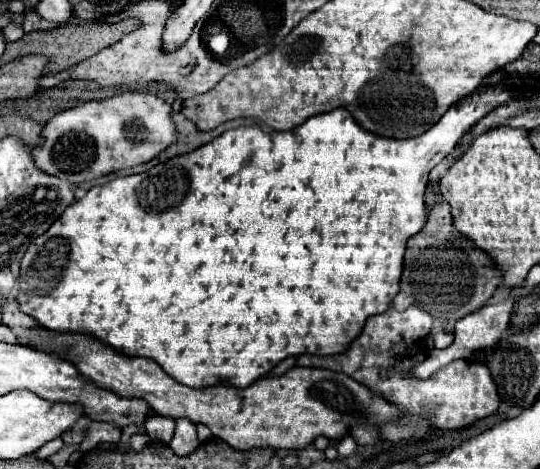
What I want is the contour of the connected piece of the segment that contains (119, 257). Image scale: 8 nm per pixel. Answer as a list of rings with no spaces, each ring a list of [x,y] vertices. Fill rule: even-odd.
[[[504,85],[480,87],[480,91],[452,105],[452,109],[444,113],[444,117],[434,127],[414,139],[384,139],[366,133],[362,127],[358,127],[358,123],[346,109],[314,115],[306,123],[286,133],[264,133],[258,125],[230,129],[188,155],[174,157],[152,167],[146,173],[118,177],[106,185],[92,187],[80,201],[74,201],[74,205],[70,205],[70,209],[66,209],[66,213],[62,213],[62,217],[58,217],[58,221],[54,221],[54,225],[42,237],[32,241],[26,255],[22,257],[16,301],[22,307],[22,313],[34,317],[44,329],[58,333],[94,335],[98,341],[102,341],[104,345],[108,343],[122,355],[148,357],[156,361],[170,377],[194,389],[204,389],[206,385],[220,383],[242,389],[268,375],[274,365],[286,357],[304,353],[320,357],[342,353],[342,349],[346,349],[346,345],[350,345],[350,341],[354,341],[354,337],[362,333],[366,319],[384,313],[398,293],[406,241],[426,223],[424,191],[428,173],[446,155],[450,155],[450,151],[472,125],[476,125],[484,115],[510,99],[512,91]]]

